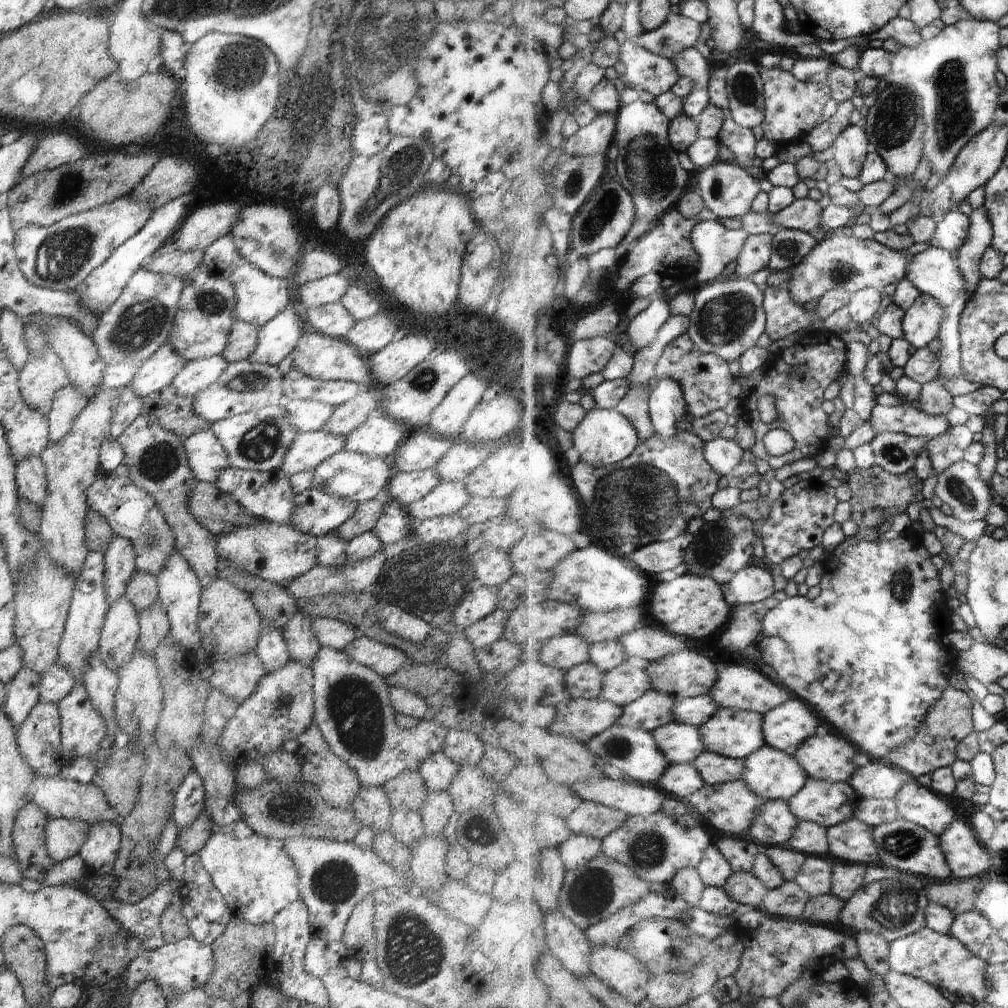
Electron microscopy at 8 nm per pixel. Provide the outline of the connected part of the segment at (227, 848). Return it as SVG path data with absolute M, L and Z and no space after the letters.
M239 820L213 831L199 851L201 864L222 894L233 917L252 925L273 923L276 914L300 899L300 878L284 841L266 839Z

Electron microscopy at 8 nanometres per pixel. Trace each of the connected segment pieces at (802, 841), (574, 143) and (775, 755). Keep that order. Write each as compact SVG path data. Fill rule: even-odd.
M802 821L796 828L795 837L790 840L792 849L806 855L831 857L830 830L822 824Z
M600 114L590 126L582 128L566 144L568 156L600 156L608 154L618 131L618 114Z
M768 744L754 752L747 762L745 780L764 802L790 802L806 787L810 778L796 756Z

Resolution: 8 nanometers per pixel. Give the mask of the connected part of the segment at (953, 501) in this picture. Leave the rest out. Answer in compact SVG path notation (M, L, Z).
M965 460L939 476L936 494L964 524L986 520L998 500L993 488L982 478L981 469Z

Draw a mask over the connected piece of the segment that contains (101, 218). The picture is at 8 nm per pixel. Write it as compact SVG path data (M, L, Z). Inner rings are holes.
M126 196L90 211L71 215L50 227L30 225L15 233L17 266L25 280L33 286L75 292L96 268L110 258L116 248L146 225L151 212L142 209L133 198Z

